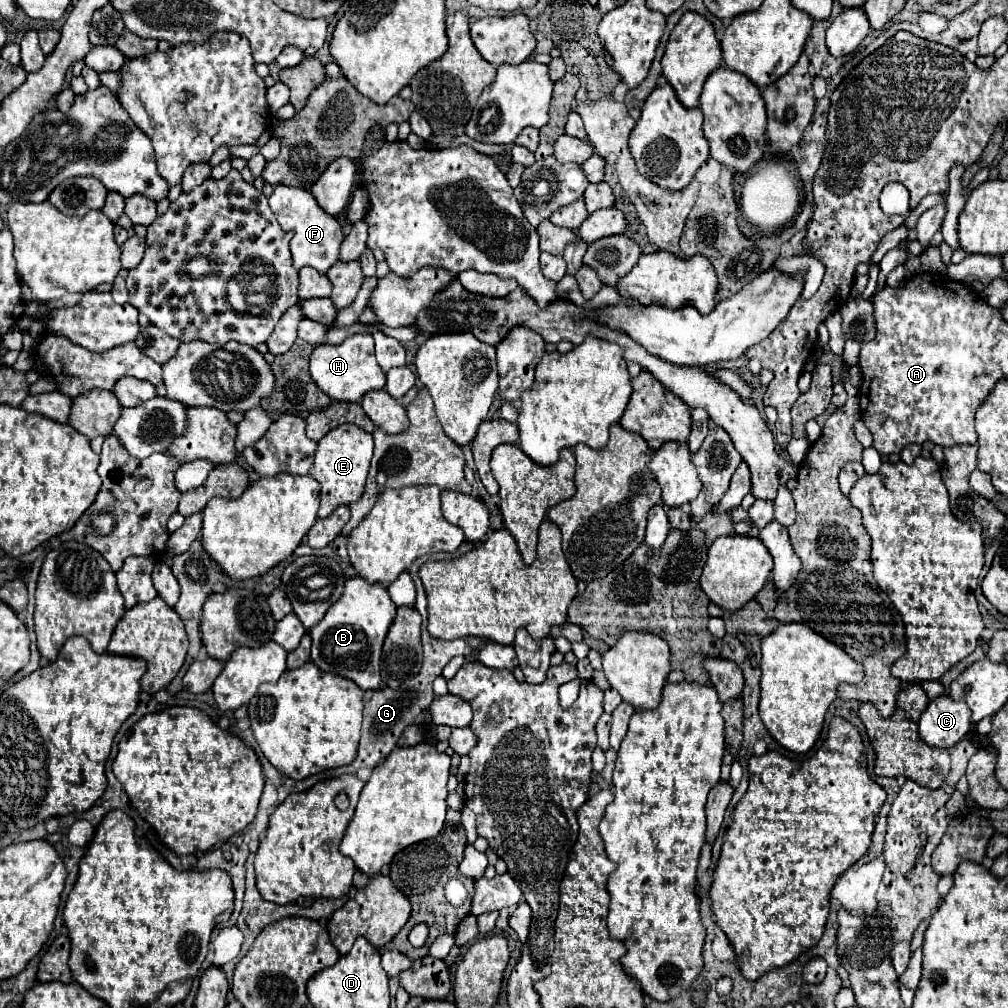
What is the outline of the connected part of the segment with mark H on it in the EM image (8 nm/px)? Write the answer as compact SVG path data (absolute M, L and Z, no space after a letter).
M359 333L339 345L317 345L311 353L311 377L317 387L335 401L361 401L367 391L385 387L385 373L375 361L373 335Z

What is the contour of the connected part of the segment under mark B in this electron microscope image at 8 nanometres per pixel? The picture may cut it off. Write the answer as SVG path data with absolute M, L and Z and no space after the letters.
M351 577L345 581L345 593L331 605L325 617L309 633L313 637L311 661L327 673L337 673L351 679L359 689L379 689L379 659L381 647L393 623L397 605L391 601L387 587L379 583L367 583L363 577Z

